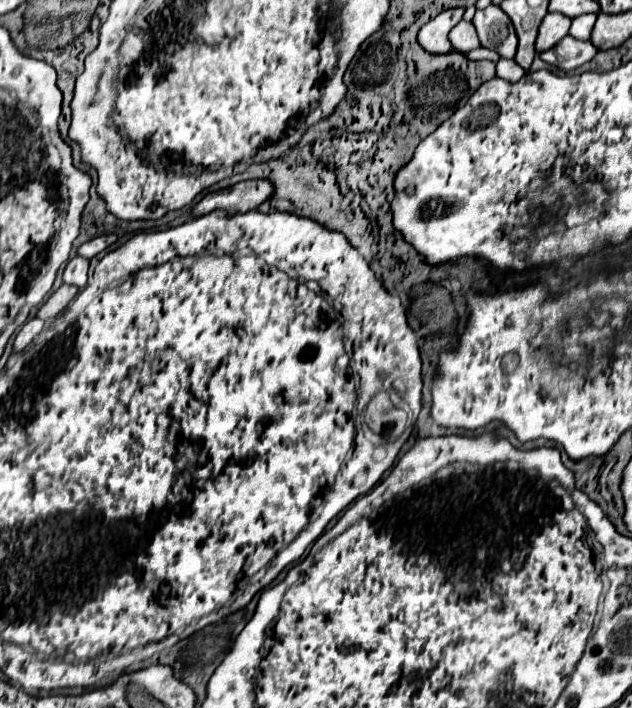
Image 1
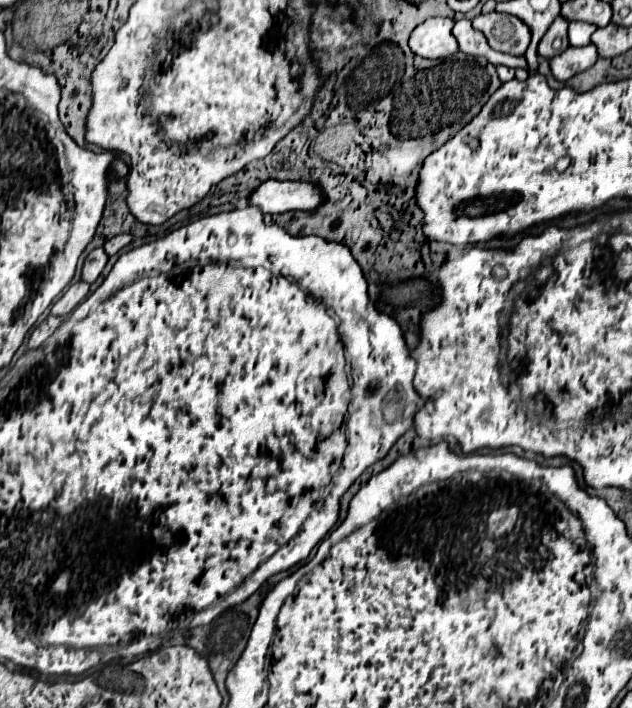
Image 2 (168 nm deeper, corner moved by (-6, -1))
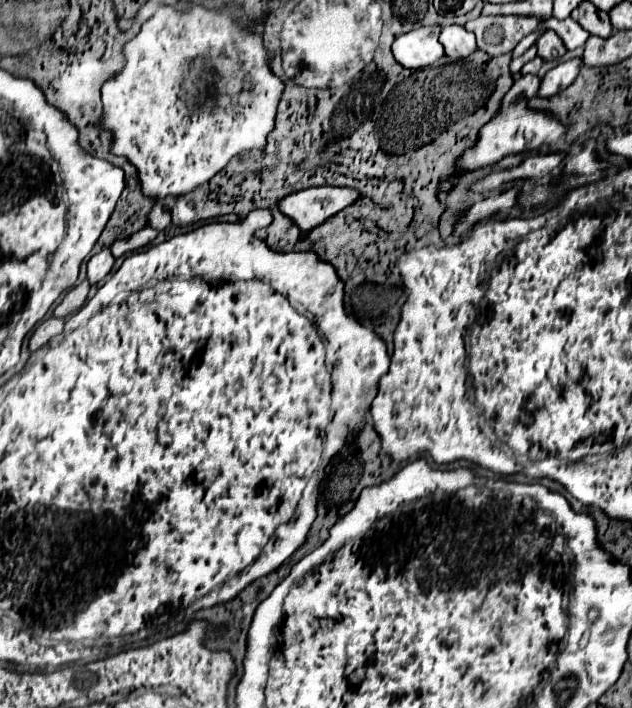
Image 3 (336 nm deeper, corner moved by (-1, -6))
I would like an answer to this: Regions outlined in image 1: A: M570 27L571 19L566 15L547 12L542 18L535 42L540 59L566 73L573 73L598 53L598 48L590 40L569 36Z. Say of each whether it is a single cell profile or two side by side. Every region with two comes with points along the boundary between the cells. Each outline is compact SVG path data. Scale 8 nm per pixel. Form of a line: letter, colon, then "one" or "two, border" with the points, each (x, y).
A: two, border (568, 36), (566, 35), (550, 48), (538, 53)

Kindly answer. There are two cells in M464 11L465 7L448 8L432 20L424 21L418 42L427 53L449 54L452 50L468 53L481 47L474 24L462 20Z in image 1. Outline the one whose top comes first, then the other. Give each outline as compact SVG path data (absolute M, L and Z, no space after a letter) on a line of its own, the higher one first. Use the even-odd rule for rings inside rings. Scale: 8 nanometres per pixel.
M465 7L445 9L432 20L424 21L418 32L418 42L427 53L445 54L453 50L449 39L450 30L462 20Z
M461 20L452 30L450 30L449 39L453 50L460 53L468 53L472 49L478 49L480 41L474 24L469 21Z

